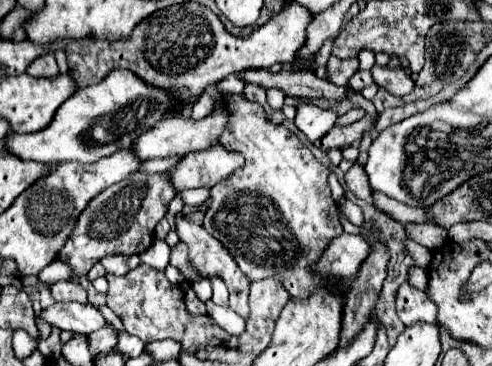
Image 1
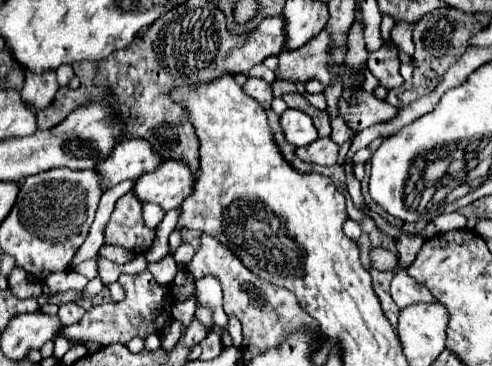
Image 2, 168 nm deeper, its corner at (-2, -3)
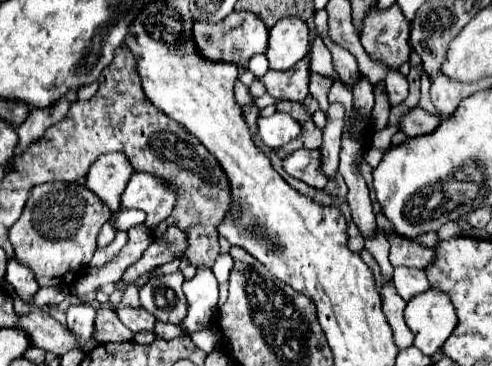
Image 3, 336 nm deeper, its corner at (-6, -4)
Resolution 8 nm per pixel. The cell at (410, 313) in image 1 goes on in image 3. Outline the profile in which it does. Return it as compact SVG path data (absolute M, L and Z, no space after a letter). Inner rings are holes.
M399 266L393 274L393 280L395 280L397 292L403 300L411 300L415 294L423 294L429 290L429 282L427 282L425 272L417 270L417 268Z

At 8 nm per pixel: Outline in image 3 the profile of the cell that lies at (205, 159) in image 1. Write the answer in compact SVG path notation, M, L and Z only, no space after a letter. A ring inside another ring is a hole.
M135 172L121 194L121 204L125 208L139 208L147 212L147 226L155 230L163 218L171 216L175 206L175 188L167 186L167 182L159 182L153 174Z

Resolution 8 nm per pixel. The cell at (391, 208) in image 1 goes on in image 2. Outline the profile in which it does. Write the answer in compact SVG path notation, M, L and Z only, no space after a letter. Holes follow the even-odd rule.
M449 213L449 215L439 215L437 219L433 219L433 225L437 227L439 233L445 233L451 229L465 229L467 219L461 213Z

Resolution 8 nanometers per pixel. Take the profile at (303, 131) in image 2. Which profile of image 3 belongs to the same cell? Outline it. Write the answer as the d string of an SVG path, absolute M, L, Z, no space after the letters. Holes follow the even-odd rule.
M275 112L269 118L259 118L259 136L271 148L281 148L303 134L303 128L291 114Z

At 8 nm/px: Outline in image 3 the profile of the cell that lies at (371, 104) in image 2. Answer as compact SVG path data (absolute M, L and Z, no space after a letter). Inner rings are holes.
M415 106L415 108L409 108L407 114L401 116L401 122L399 122L399 128L407 134L407 136L421 136L421 134L429 134L433 132L435 128L439 126L439 118L425 112L423 108Z

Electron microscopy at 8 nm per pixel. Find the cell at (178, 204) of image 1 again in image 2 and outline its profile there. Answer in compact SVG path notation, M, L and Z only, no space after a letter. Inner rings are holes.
M154 203L144 204L143 205L143 219L147 227L155 229L159 222L165 216L165 212L161 207Z

